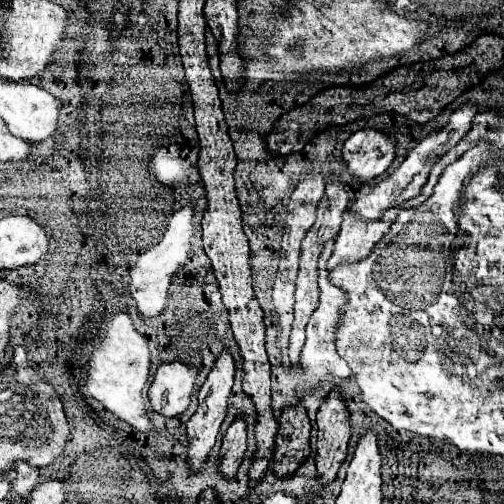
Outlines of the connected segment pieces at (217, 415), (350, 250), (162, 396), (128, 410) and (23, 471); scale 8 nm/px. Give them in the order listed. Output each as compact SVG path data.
M224 348L220 354L218 354L218 360L214 362L206 382L202 384L200 392L198 392L198 410L194 412L194 416L188 420L186 424L186 430L188 430L188 438L190 438L190 448L188 448L188 460L190 460L190 468L192 470L200 470L202 462L208 458L208 452L210 448L214 446L214 440L216 440L216 434L220 430L220 424L226 416L226 404L228 404L228 398L232 394L232 386L234 386L234 376L236 376L236 366L234 366L234 358L232 358L232 352L228 348Z
M348 202L346 212L342 214L342 228L334 244L334 254L328 260L328 270L344 260L356 262L360 258L366 258L398 216L398 208L388 208L382 214L382 220L358 220L358 216L350 212L350 204L352 202Z
M178 360L160 364L148 392L152 408L168 418L182 414L190 404L196 378L198 368L194 364L184 364Z
M116 312L110 318L104 330L104 340L100 342L98 350L88 362L88 374L90 376L86 392L94 396L98 402L102 402L106 410L114 412L118 418L130 422L132 426L144 424L144 432L146 428L150 428L152 420L144 410L144 394L142 394L150 374L150 348L148 338L134 328L128 312Z
M18 460L16 468L14 468L14 480L12 480L14 492L18 492L22 498L30 498L30 492L34 492L36 484L38 484L36 468Z

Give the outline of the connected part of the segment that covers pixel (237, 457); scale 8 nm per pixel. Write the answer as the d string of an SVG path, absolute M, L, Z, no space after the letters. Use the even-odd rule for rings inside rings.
M238 416L238 418L234 418L234 422L230 424L230 428L224 434L222 448L220 448L220 458L222 458L220 470L228 478L232 478L238 472L242 458L246 454L246 428L248 428L246 418Z

